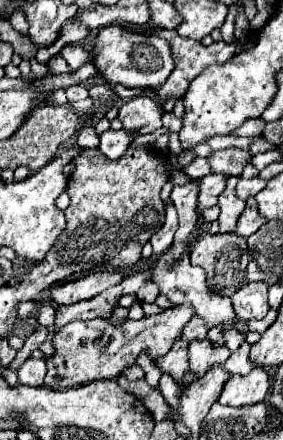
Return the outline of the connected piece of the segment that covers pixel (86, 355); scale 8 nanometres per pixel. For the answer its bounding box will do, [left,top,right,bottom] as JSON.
[46,304,194,390]

